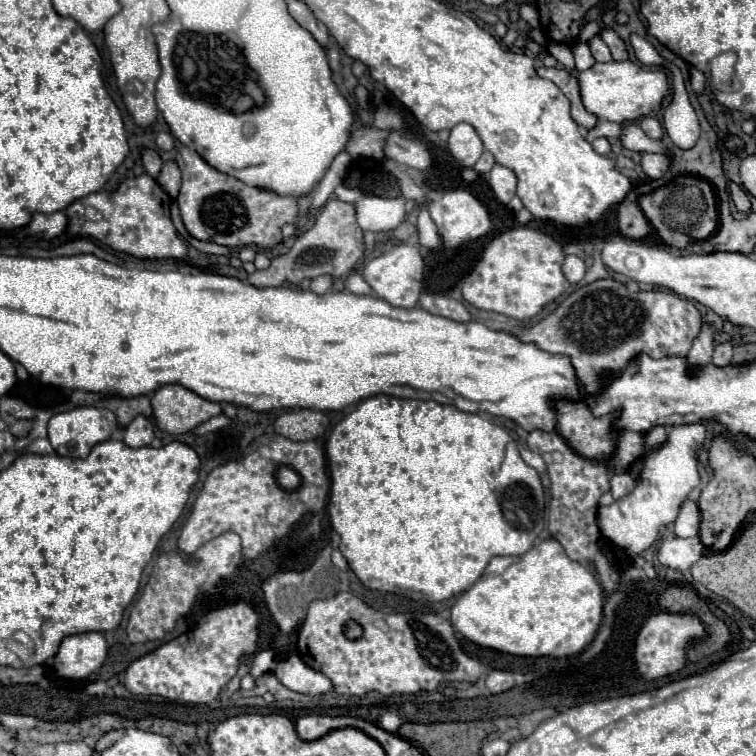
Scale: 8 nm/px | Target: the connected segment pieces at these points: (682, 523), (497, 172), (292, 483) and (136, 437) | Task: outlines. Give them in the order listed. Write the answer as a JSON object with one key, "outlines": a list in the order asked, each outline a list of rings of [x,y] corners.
{"outlines":[[[[685,499],[681,503],[681,511],[675,521],[675,535],[677,537],[695,537],[697,521],[701,521],[701,515],[697,513],[697,503],[691,499]]],[[[495,165],[489,175],[489,185],[501,203],[509,203],[517,189],[517,175],[503,165]]],[[[281,467],[279,471],[277,471],[277,481],[279,481],[279,485],[283,487],[283,489],[297,489],[299,487],[299,475],[293,471],[293,469],[289,469],[289,467]]],[[[137,415],[125,427],[125,445],[129,445],[129,447],[145,447],[153,441],[153,437],[155,437],[153,423],[143,415]]]]}

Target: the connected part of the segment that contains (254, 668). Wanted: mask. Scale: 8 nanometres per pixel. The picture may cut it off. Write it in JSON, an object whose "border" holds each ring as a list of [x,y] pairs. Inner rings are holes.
{"border":[[[263,649],[255,655],[253,663],[251,663],[251,675],[259,677],[263,673],[273,673],[275,671],[275,655],[271,649]]]}

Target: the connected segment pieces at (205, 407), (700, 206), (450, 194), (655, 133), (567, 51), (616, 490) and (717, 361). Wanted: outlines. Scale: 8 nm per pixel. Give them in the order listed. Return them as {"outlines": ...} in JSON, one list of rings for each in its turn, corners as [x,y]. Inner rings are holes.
{"outlines":[[[[165,385],[151,399],[157,427],[165,433],[180,435],[195,429],[221,413],[221,405],[199,397],[181,385]]],[[[681,175],[675,177],[671,183],[655,189],[649,195],[639,197],[639,205],[655,229],[655,233],[663,239],[665,245],[691,251],[695,243],[703,243],[713,235],[717,229],[719,217],[717,217],[717,191],[713,193],[713,183],[701,181],[701,177],[689,177]]],[[[467,189],[447,191],[439,201],[431,201],[429,213],[445,247],[459,247],[465,241],[479,239],[491,227],[487,209]]],[[[643,117],[643,119],[641,119],[641,129],[643,129],[645,135],[651,137],[651,139],[661,139],[661,135],[663,135],[661,123],[659,123],[655,117]]],[[[549,43],[549,53],[559,61],[559,63],[563,63],[567,69],[573,69],[575,71],[575,63],[573,63],[573,55],[571,55],[571,47],[567,47],[567,45],[559,45],[559,43]]],[[[613,473],[609,483],[611,483],[611,493],[615,499],[625,497],[635,487],[635,479],[631,479],[631,475],[619,475],[619,473]]],[[[721,343],[721,345],[717,345],[717,347],[715,347],[715,353],[713,353],[713,365],[717,365],[717,367],[729,365],[731,355],[733,355],[731,343]]]]}

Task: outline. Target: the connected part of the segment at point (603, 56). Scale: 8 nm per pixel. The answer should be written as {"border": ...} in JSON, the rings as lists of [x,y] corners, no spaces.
{"border":[[[593,37],[593,39],[589,41],[589,47],[591,47],[591,53],[593,53],[595,61],[605,63],[605,61],[611,61],[611,59],[613,59],[613,57],[611,57],[609,47],[603,43],[603,39],[601,39],[601,37]]]}

